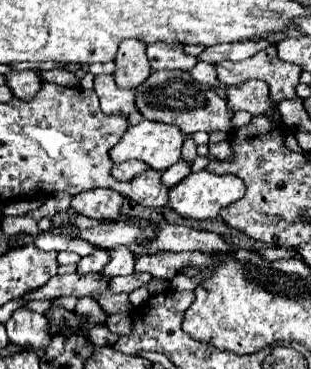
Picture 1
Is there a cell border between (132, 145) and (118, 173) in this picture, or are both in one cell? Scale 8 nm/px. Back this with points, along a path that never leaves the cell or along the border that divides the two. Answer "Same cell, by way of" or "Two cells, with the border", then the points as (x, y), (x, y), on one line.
Two cells, with the border (114, 164), (124, 163), (125, 161), (138, 159), (142, 162), (147, 163), (147, 165), (150, 165), (152, 167), (152, 170)

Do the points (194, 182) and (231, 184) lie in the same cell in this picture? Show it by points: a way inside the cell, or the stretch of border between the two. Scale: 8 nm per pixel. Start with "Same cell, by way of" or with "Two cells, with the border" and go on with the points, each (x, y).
Same cell, by way of (213, 180)

